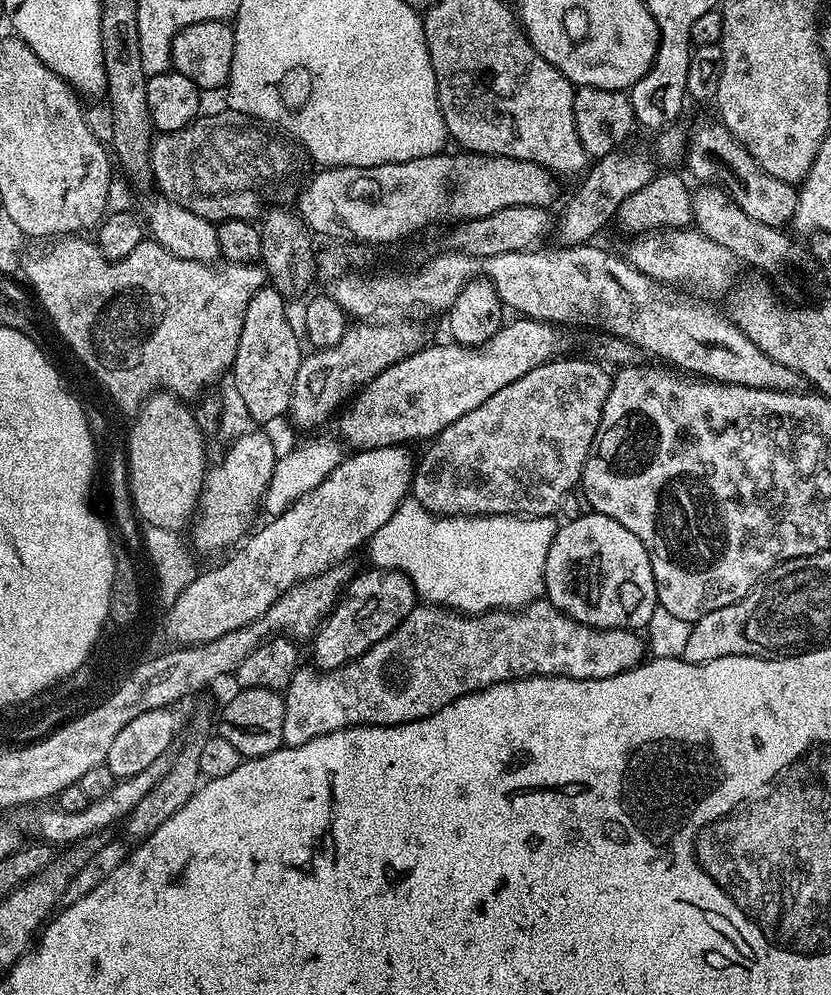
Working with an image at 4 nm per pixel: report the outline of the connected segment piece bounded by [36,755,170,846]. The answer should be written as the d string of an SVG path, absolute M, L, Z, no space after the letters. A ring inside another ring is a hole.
M167 755L154 758L154 762L150 762L150 766L146 766L146 770L142 770L137 776L123 777L110 790L110 794L97 800L88 801L86 810L77 810L74 814L66 814L55 806L49 807L49 812L42 813L36 820L36 828L40 831L39 839L53 846L59 846L59 844L75 846L87 836L103 833L103 828L110 827L115 820L123 821L129 813L134 811L138 802L141 802L142 798L145 798L155 784L167 774L169 763Z

